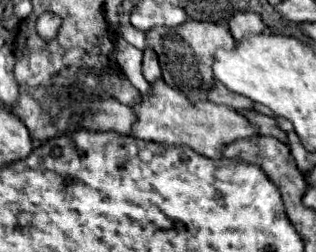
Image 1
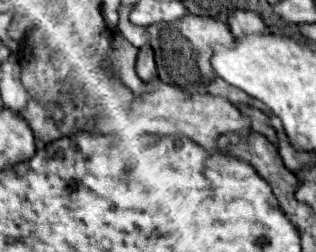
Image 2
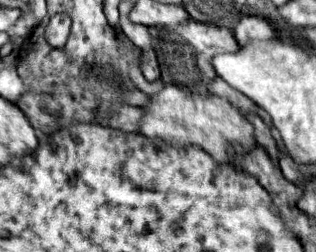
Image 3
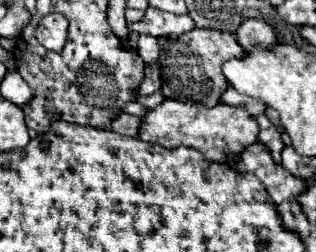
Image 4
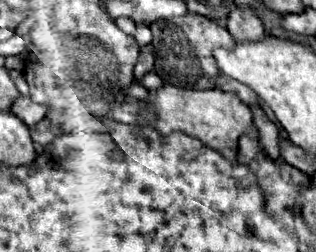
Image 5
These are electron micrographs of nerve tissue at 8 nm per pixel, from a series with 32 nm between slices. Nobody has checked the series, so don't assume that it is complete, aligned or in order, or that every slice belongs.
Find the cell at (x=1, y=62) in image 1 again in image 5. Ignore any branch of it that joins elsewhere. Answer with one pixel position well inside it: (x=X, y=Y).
(x=31, y=113)

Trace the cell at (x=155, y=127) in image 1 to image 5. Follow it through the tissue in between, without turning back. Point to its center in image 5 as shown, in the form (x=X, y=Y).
(x=217, y=119)

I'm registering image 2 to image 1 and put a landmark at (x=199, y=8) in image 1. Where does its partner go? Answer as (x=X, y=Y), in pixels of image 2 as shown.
(x=197, y=1)

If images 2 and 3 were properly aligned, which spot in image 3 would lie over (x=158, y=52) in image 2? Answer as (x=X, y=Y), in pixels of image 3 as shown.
(x=159, y=52)

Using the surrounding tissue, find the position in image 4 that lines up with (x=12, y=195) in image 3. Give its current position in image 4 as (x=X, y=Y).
(x=2, y=194)

